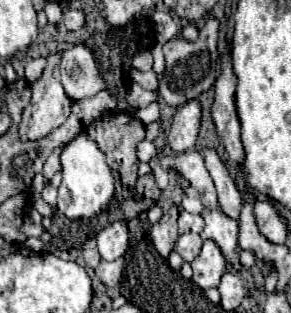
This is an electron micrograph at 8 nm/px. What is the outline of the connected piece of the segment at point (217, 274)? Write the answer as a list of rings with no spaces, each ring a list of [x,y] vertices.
[[[207,240],[203,242],[203,250],[201,254],[191,262],[191,268],[193,268],[193,282],[207,290],[207,288],[217,288],[219,286],[219,280],[223,276],[223,272],[227,270],[225,268],[225,258],[221,254],[221,250],[217,248],[215,242]]]

